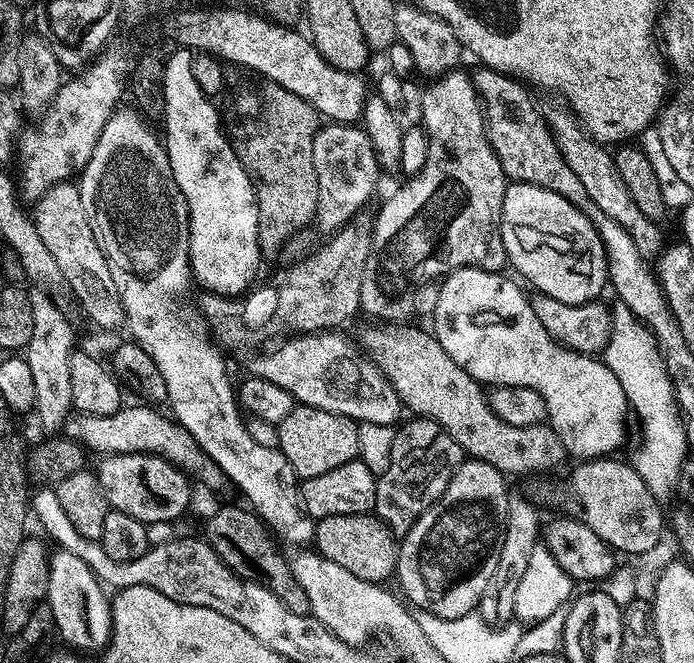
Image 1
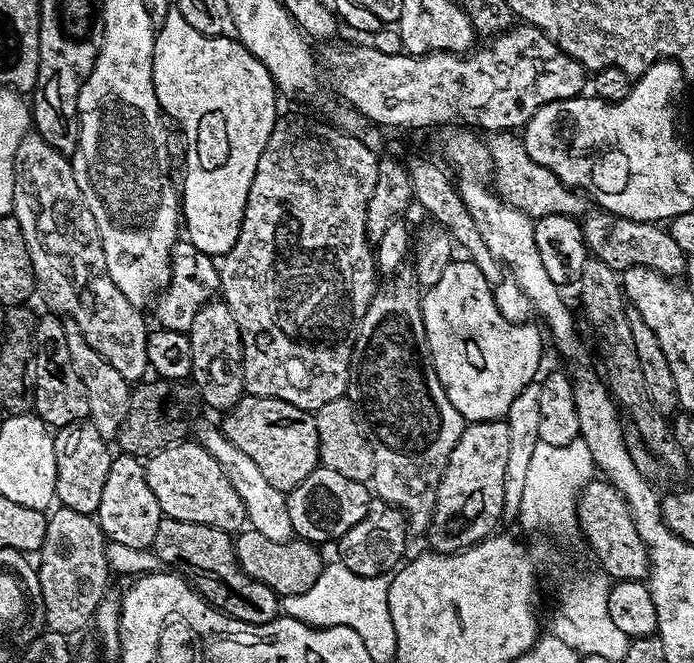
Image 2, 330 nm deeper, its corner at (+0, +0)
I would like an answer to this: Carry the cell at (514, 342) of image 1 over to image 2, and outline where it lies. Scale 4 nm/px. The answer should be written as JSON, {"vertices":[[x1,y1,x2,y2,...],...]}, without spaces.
{"vertices":[[468,258,453,259,442,278,423,293,420,305,426,352,454,410,468,422,507,417,510,402,537,379,541,329,532,322,502,318,494,288]]}

